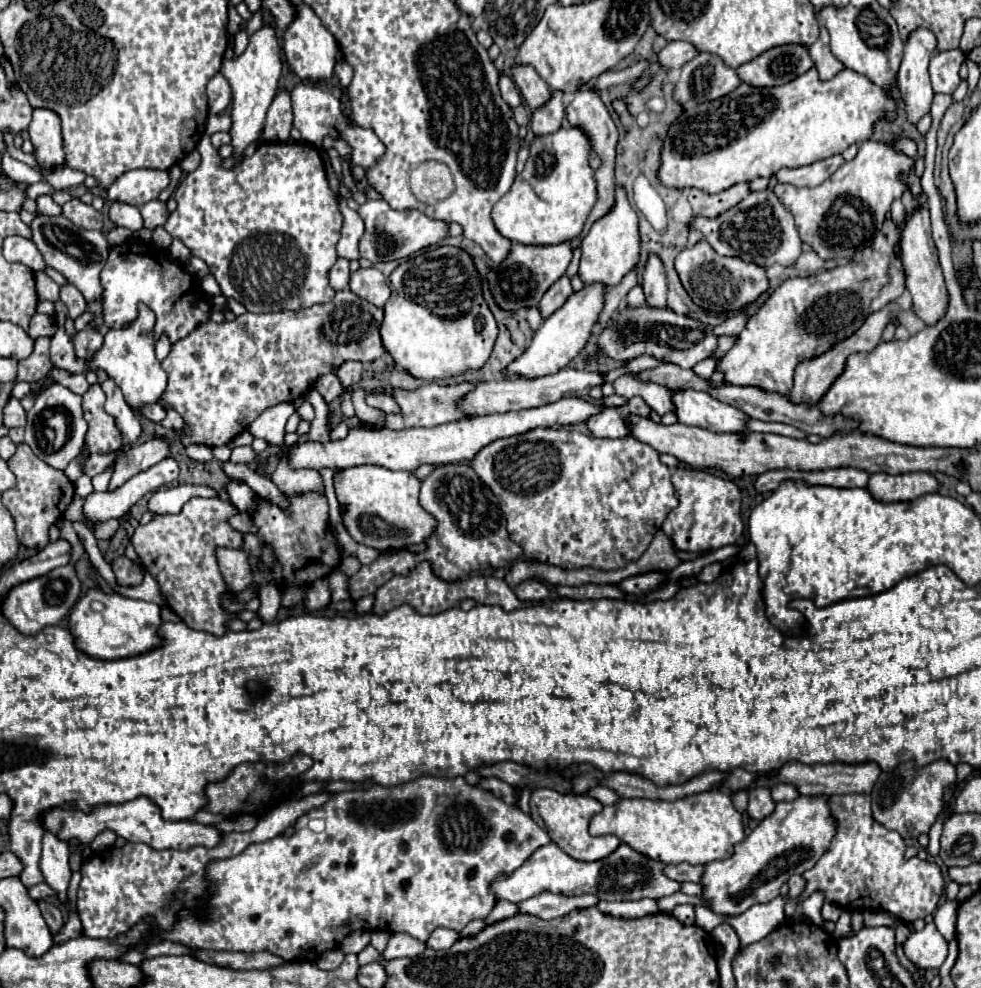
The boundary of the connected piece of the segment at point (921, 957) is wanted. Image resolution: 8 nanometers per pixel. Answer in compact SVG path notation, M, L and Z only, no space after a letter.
M928 923L922 931L910 933L904 943L906 957L922 969L938 969L948 955L948 941L940 935L934 923Z

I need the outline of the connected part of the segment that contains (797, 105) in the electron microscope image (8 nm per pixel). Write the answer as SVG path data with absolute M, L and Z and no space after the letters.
M812 67L804 75L780 87L752 87L742 83L726 97L688 107L680 113L664 137L658 181L664 187L696 187L712 195L738 183L750 183L756 177L770 177L782 167L804 167L842 153L852 143L860 145L868 141L876 119L894 117L894 107L896 105L890 95L852 69L842 69L830 81L820 81L818 71Z

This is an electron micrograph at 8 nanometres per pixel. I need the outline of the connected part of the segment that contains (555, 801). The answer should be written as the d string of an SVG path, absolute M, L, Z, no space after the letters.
M534 789L530 797L530 817L544 829L548 831L550 839L572 859L576 861L600 861L612 855L616 847L620 845L620 839L614 835L604 835L604 837L592 837L588 833L588 823L592 815L602 811L602 803L592 799L592 797L582 797L582 795L562 795L554 789Z

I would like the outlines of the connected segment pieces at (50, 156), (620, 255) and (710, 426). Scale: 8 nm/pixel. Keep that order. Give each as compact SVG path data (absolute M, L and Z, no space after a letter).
M34 109L30 127L30 141L34 145L34 157L40 169L54 169L62 167L64 149L62 149L62 133L60 133L60 119L54 111L48 109Z
M616 189L616 205L610 209L608 215L604 215L600 221L596 221L590 229L590 233L582 239L582 257L578 275L584 285L600 283L606 289L618 285L622 277L634 269L640 253L640 235L638 235L638 217L634 209L630 207L626 199L624 189Z
M678 389L680 393L674 395L674 403L678 407L676 415L678 421L684 425L702 427L714 433L748 433L748 419L744 411L726 405L706 391L694 391L694 389Z

